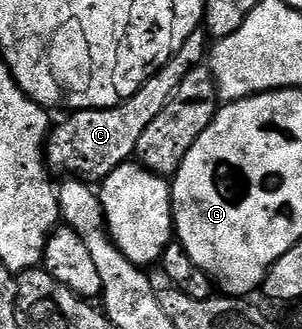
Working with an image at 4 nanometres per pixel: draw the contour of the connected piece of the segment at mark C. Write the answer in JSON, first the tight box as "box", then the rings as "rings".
{"box":[44,28,208,180],"rings":[[[199,28],[184,40],[174,52],[174,57],[168,60],[153,74],[127,102],[112,108],[99,110],[76,110],[67,113],[62,123],[51,129],[44,147],[44,157],[51,171],[59,170],[62,176],[81,176],[83,179],[101,180],[106,178],[120,164],[131,161],[138,153],[140,136],[144,136],[148,124],[164,112],[170,97],[180,88],[180,80],[192,72],[192,68],[203,65],[208,54],[208,35],[205,29]]]}

